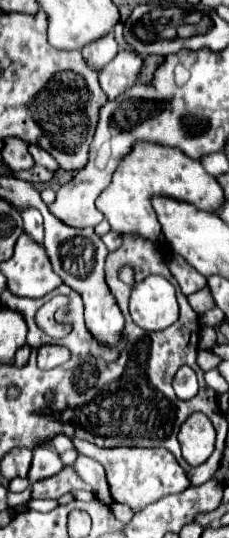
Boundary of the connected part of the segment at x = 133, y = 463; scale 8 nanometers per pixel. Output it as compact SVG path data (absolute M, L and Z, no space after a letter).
M71 438L78 453L84 453L96 459L106 469L106 479L110 487L110 495L116 503L128 505L134 513L142 511L146 505L166 497L178 495L182 489L190 487L190 479L186 471L176 463L174 455L168 449L142 449L142 447L114 447L114 449L98 449L96 445L79 438Z

